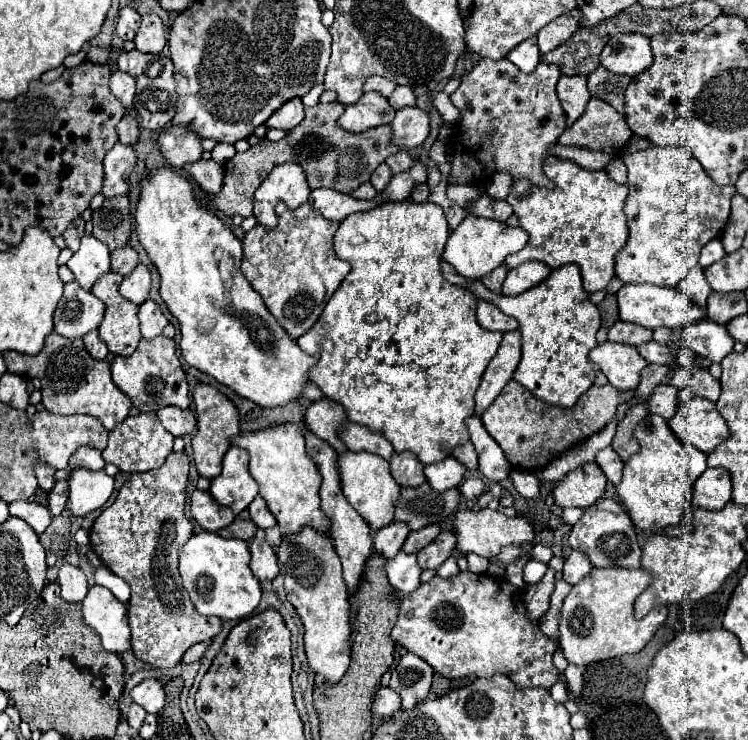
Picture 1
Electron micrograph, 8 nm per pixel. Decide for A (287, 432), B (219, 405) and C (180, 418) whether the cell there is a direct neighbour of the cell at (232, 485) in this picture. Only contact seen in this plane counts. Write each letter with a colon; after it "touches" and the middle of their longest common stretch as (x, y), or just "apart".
A: touches (248, 465)
B: touches (222, 462)
C: apart

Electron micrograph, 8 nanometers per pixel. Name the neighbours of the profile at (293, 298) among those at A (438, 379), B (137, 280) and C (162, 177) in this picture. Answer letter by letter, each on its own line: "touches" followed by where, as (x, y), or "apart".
A: touches (337, 286)
B: apart
C: touches (261, 296)

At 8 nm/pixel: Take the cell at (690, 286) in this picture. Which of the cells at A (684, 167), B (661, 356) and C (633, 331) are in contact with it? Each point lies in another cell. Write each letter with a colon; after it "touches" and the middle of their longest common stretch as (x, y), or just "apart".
A: touches (685, 274)
B: apart
C: apart

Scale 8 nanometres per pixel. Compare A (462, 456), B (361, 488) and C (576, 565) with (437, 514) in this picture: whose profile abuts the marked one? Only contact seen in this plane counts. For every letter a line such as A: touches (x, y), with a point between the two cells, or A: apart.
A: apart
B: touches (395, 503)
C: apart

